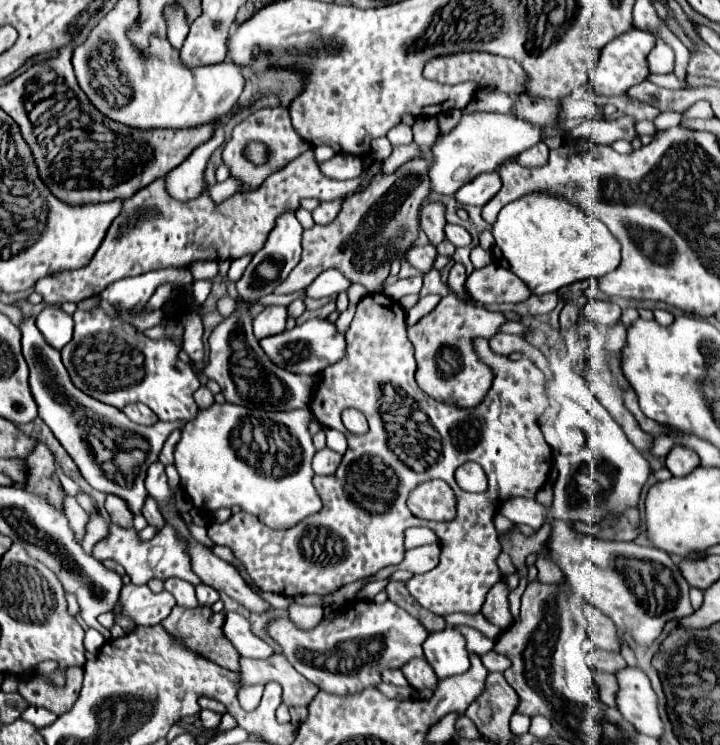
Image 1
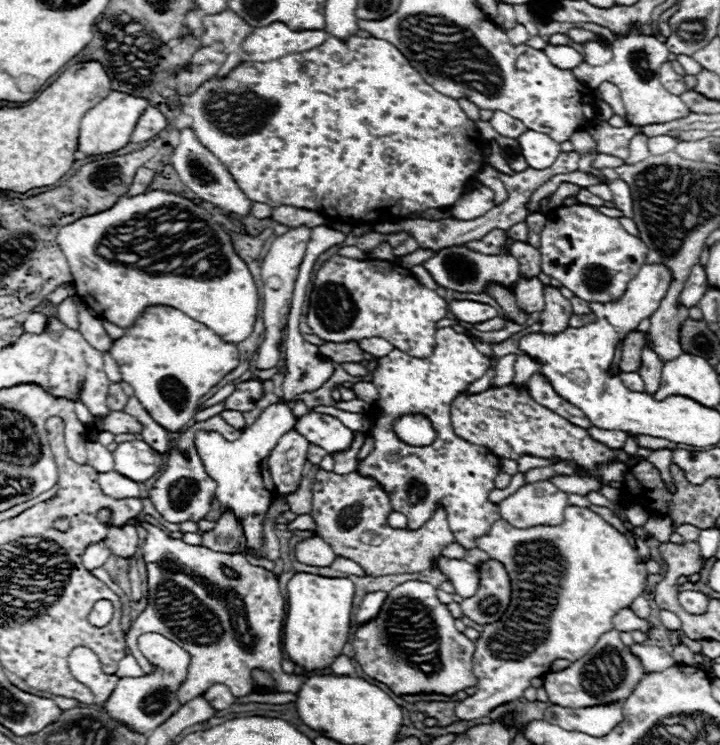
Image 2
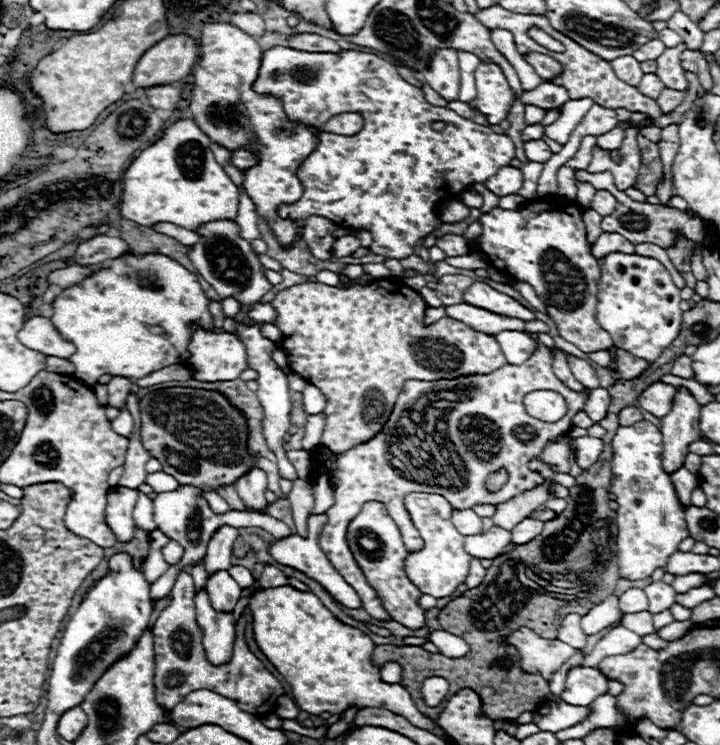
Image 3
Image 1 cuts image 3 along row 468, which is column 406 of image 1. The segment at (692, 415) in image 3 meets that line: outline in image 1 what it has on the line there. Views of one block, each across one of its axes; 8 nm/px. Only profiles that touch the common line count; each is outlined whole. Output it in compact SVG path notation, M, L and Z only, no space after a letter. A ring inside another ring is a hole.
M424 658L410 660L410 664L406 664L402 668L402 672L410 680L412 688L416 688L416 690L424 690L424 688L432 688L434 690L436 684L438 684L438 678L436 678L432 666Z

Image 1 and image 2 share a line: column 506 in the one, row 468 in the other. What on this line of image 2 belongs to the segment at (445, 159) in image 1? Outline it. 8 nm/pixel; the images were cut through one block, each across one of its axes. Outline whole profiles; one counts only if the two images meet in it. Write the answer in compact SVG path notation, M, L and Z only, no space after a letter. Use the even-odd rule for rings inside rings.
M144 440L118 444L114 454L114 470L136 482L146 482L164 464L164 458Z

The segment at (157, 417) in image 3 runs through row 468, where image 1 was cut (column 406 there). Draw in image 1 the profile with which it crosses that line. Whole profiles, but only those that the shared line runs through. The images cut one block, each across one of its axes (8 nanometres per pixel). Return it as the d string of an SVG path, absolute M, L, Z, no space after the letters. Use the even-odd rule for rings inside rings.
M410 160L394 174L374 176L364 192L344 200L340 214L330 224L316 224L314 228L304 230L302 260L284 284L278 286L278 294L292 294L308 288L314 278L328 268L340 270L350 282L364 284L368 292L382 292L392 260L400 260L406 248L418 238L418 208L430 194L426 166L430 166L430 160Z

